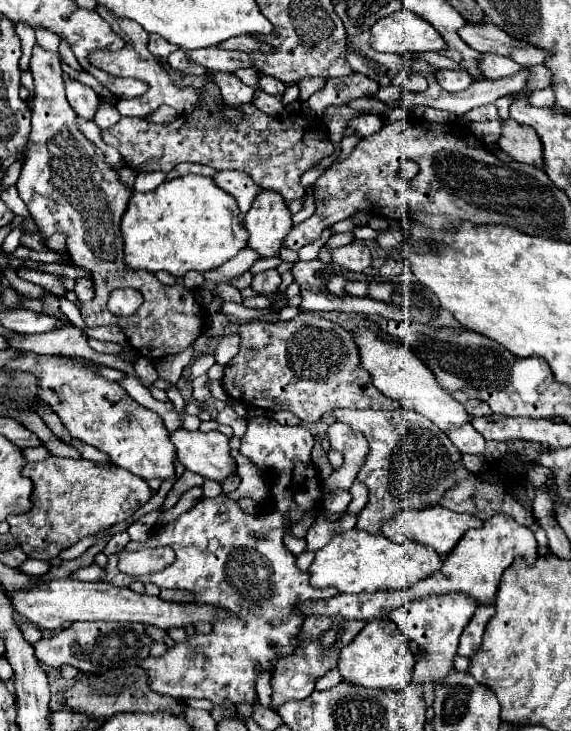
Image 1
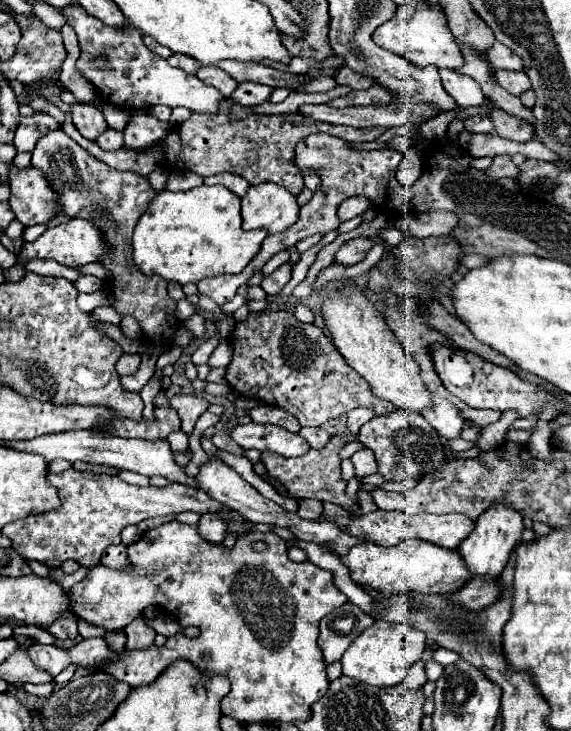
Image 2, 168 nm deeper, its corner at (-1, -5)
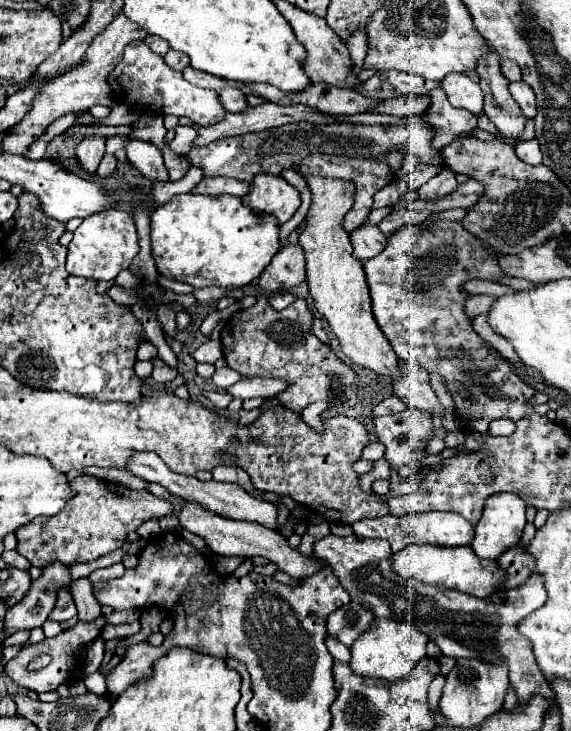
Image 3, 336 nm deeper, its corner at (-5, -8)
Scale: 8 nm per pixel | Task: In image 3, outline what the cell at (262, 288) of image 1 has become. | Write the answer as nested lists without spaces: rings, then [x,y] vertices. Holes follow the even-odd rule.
[[[288,245],[280,249],[270,265],[258,277],[258,285],[266,291],[286,291],[300,285],[304,275],[304,251],[300,245]]]

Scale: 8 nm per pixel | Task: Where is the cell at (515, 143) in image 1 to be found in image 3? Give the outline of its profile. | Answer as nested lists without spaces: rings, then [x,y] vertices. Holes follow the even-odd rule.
[[[490,49],[476,67],[484,91],[484,113],[496,125],[502,137],[518,139],[524,131],[526,117],[508,91],[508,79],[500,73],[500,55]]]

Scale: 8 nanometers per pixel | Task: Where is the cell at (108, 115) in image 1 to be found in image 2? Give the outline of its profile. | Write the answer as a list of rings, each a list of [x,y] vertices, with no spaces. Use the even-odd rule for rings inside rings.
[[[106,130],[106,132],[96,140],[96,144],[98,144],[102,150],[120,150],[120,148],[122,148],[122,132]]]

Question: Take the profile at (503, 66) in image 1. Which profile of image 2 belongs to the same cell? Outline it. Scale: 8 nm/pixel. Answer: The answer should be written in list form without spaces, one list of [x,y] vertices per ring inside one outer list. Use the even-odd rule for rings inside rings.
[[[496,70],[496,80],[502,88],[506,88],[510,94],[520,96],[526,90],[530,90],[530,80],[524,72],[510,72],[510,70]]]

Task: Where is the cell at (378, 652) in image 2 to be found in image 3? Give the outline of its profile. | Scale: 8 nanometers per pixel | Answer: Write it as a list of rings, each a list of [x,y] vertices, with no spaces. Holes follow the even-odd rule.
[[[374,619],[372,627],[364,631],[350,647],[352,651],[350,667],[356,675],[384,679],[384,681],[400,681],[426,655],[426,643],[428,635],[424,635],[410,623],[396,623],[392,619]]]

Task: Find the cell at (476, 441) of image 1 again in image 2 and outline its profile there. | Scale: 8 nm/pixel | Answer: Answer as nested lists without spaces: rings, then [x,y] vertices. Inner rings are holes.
[[[432,394],[432,408],[422,412],[422,416],[442,434],[446,440],[454,440],[460,436],[460,430],[464,426],[464,418],[460,416],[458,408],[450,404],[446,398]]]

